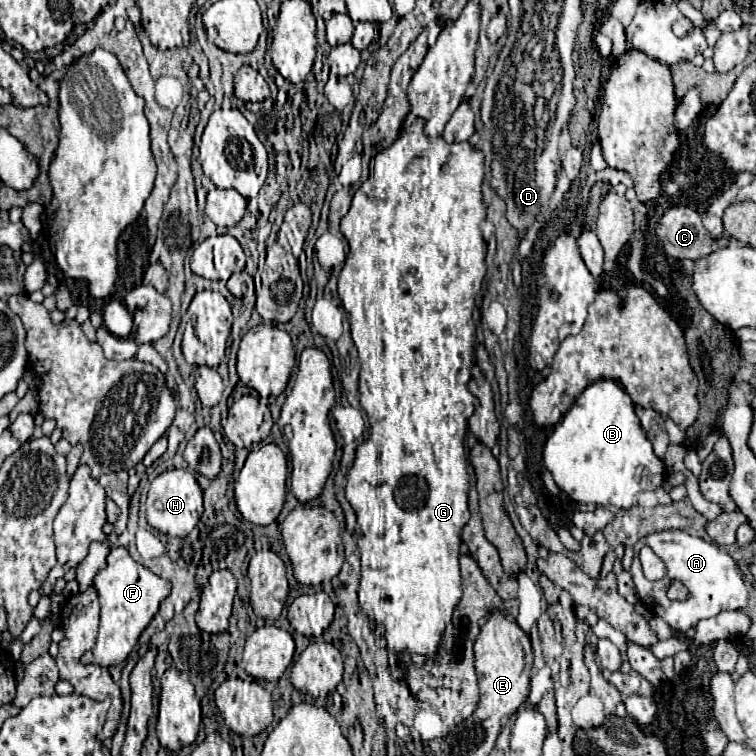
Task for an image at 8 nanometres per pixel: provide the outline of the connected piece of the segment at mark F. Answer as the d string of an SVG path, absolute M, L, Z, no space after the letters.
M111 548L107 556L107 568L101 570L95 580L93 588L99 596L101 604L101 624L97 642L89 651L94 656L92 664L100 666L113 666L123 662L133 646L137 644L141 632L149 626L153 616L159 610L159 604L169 596L171 588L167 580L161 580L157 574L153 574L149 568L135 562L125 548Z

